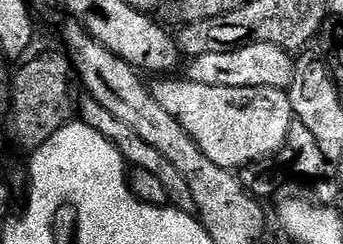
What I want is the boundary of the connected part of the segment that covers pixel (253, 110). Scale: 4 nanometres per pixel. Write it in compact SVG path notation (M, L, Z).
M160 78L152 93L173 118L178 118L182 130L198 142L202 154L229 170L239 170L247 164L267 161L283 149L287 132L293 122L287 91L274 88L235 89L231 86L208 86L181 78Z

